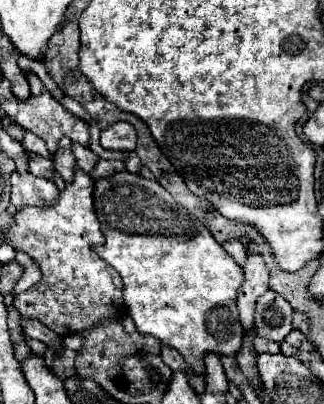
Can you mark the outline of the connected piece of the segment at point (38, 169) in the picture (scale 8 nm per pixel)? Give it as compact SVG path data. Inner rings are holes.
M34 155L30 157L30 173L36 175L36 177L44 177L44 179L54 179L56 175L56 169L54 169L54 161L52 159L46 159L42 155Z

